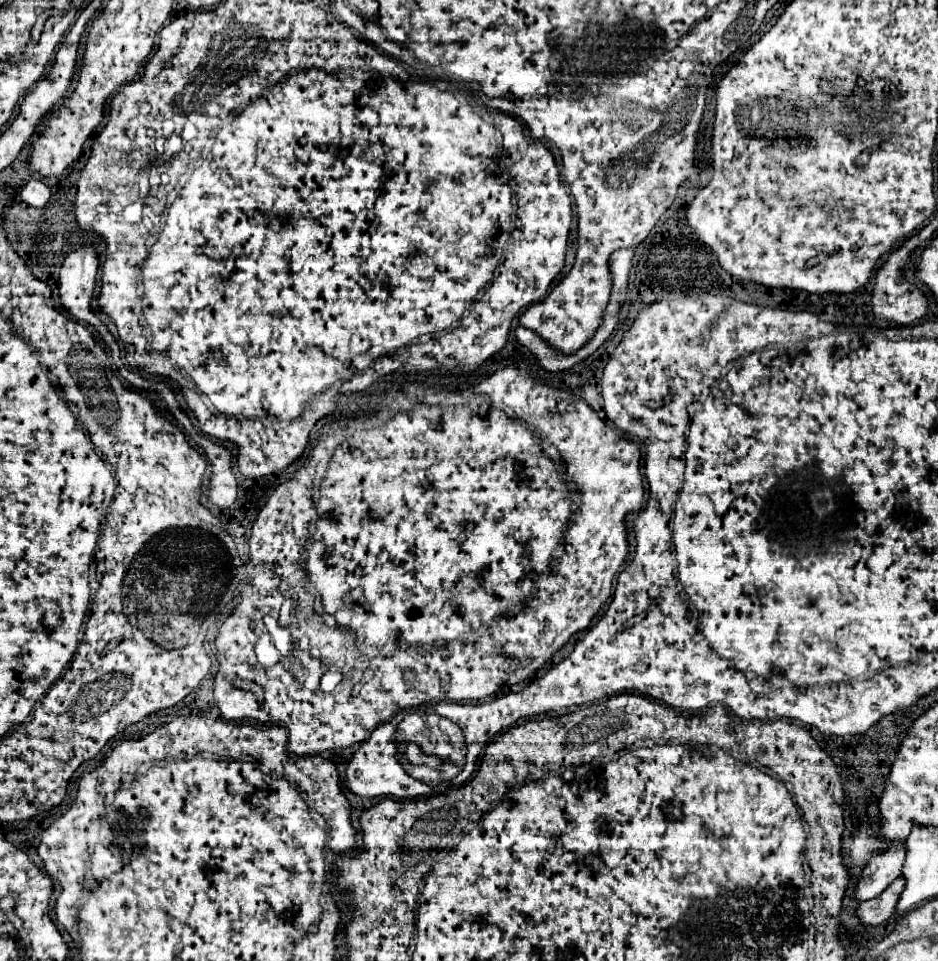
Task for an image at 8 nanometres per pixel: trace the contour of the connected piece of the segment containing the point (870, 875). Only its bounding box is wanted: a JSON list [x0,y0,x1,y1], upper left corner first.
[856,843,906,901]

